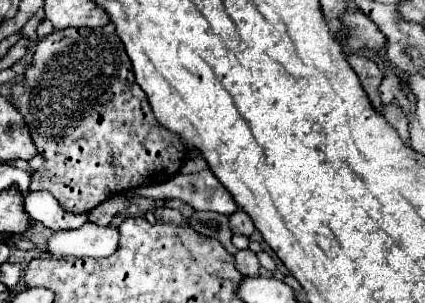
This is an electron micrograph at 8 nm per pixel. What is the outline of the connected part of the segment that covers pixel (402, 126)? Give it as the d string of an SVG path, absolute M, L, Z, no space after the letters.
M383 104L383 116L397 130L397 134L405 142L409 142L409 128L407 128L407 118L405 118L403 110L399 106L395 106L395 104Z

